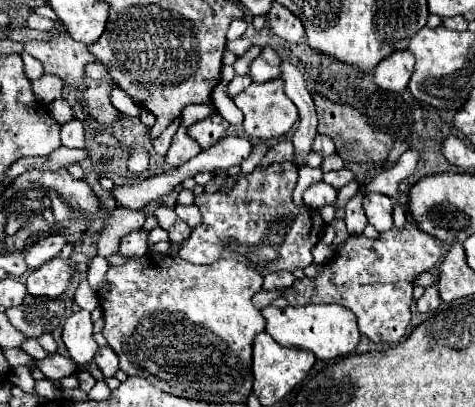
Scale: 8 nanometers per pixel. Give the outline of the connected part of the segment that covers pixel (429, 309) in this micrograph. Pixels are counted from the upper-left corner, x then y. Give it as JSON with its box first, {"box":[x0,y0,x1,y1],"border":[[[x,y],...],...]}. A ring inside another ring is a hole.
{"box":[417,286,441,314],"border":[[[429,286],[429,288],[425,288],[423,296],[417,300],[417,310],[425,312],[425,314],[433,314],[439,304],[441,304],[441,298],[437,292],[437,286]]]}

